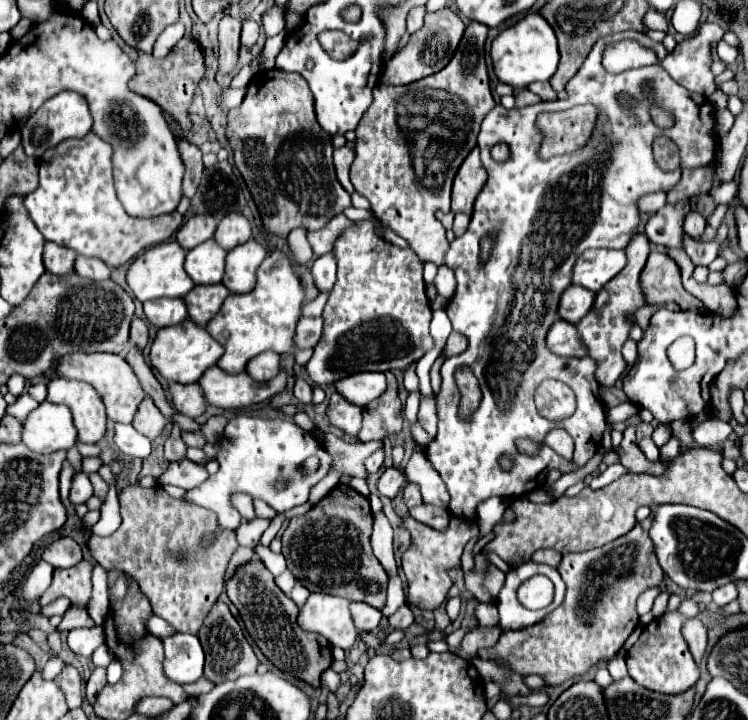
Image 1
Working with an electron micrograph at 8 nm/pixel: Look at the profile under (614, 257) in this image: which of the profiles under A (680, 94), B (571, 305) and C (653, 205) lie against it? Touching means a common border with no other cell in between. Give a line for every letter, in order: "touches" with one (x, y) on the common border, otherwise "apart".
A: touches (587, 250)
B: touches (585, 287)
C: apart

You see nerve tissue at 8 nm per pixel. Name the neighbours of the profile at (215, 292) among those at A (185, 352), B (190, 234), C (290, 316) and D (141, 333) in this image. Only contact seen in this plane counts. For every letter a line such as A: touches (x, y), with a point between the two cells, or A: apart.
A: touches (196, 322)
B: apart
C: touches (218, 311)
D: apart

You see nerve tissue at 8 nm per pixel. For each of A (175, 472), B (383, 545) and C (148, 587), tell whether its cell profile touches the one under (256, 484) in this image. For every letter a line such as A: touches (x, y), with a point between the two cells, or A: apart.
A: touches (199, 484)
B: apart
C: touches (204, 508)

